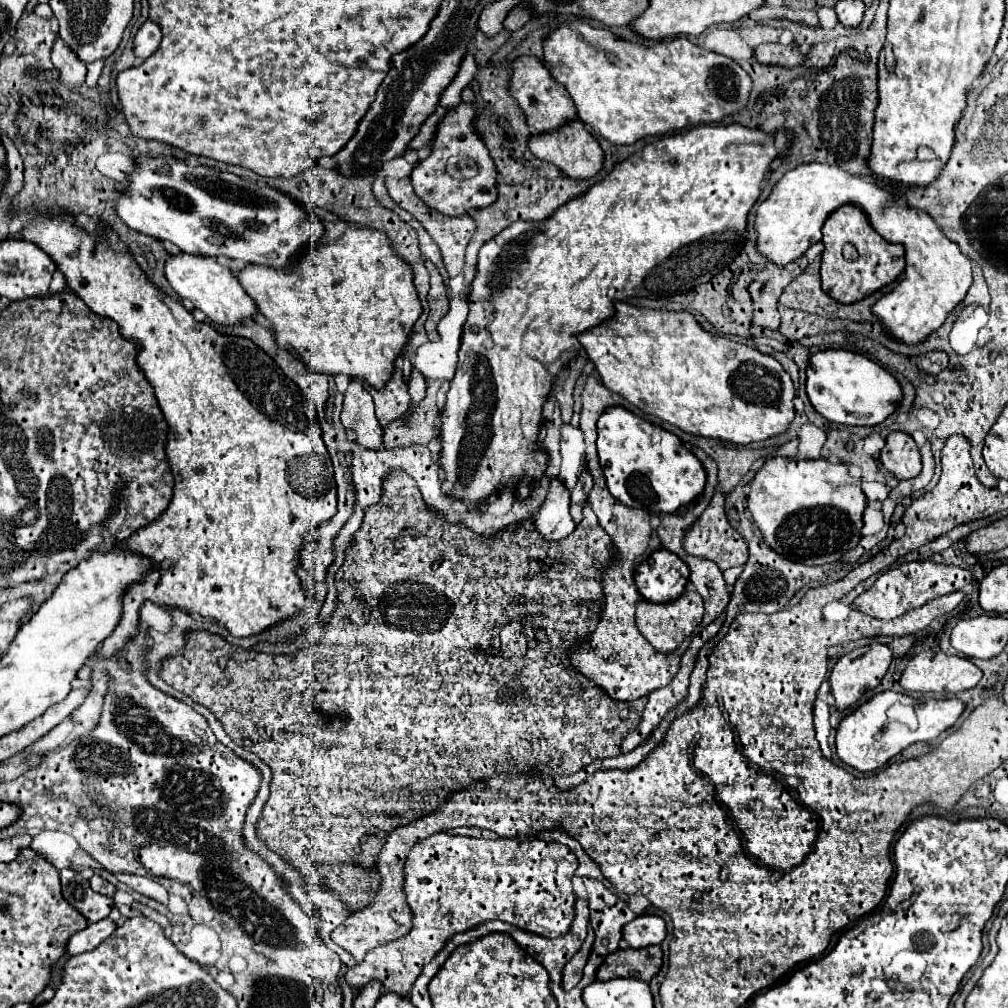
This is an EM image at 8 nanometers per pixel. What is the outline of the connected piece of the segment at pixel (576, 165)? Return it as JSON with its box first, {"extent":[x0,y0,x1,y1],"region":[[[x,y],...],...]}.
{"extent":[528,120,604,180],"region":[[[580,120],[570,122],[568,126],[556,130],[556,132],[546,132],[546,134],[536,134],[530,138],[528,142],[532,154],[540,160],[546,160],[550,164],[556,164],[566,176],[574,178],[574,180],[586,180],[596,176],[602,170],[602,162],[604,162],[604,152],[600,148],[600,144],[592,138],[590,132],[584,130],[584,124]]]}

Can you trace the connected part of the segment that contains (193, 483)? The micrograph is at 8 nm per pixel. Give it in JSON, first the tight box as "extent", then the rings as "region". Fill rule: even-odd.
{"extent":[20,214,336,660],"region":[[[62,214],[30,224],[20,232],[20,238],[38,244],[52,256],[66,276],[68,290],[82,298],[92,312],[112,318],[126,340],[134,340],[142,346],[138,366],[152,384],[170,426],[166,456],[176,480],[174,496],[156,522],[136,530],[126,540],[132,550],[150,556],[154,566],[168,568],[156,568],[146,576],[146,582],[128,588],[124,594],[122,620],[102,644],[98,658],[108,660],[116,656],[138,632],[138,614],[146,600],[212,618],[224,624],[236,638],[256,636],[310,608],[312,600],[304,594],[302,580],[298,578],[300,546],[310,530],[336,514],[334,470],[322,442],[316,408],[262,348],[246,338],[224,336],[216,332],[212,324],[196,322],[178,300],[166,296],[146,280],[146,274],[130,258],[130,252],[114,232],[106,232],[104,228],[102,232],[106,240],[98,242],[94,234],[66,222]]]}

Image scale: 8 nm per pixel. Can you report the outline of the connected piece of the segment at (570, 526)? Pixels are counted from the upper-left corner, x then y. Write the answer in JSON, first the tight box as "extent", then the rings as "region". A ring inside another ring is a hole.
{"extent":[534,478,576,542],"region":[[[554,478],[546,502],[542,504],[542,508],[534,518],[534,526],[544,540],[558,542],[574,532],[576,526],[570,518],[568,506],[570,506],[570,492],[558,478]]]}

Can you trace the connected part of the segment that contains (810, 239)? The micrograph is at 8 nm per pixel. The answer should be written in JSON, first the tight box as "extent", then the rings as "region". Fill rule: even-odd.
{"extent":[756,164,972,344],"region":[[[800,164],[788,170],[772,188],[770,196],[758,206],[756,212],[756,250],[774,262],[784,266],[800,258],[814,242],[822,240],[822,226],[832,210],[842,204],[860,206],[876,232],[886,236],[888,242],[900,242],[906,246],[906,270],[902,280],[890,294],[884,294],[872,312],[878,318],[882,330],[904,344],[920,344],[932,332],[936,332],[948,318],[948,314],[964,300],[972,284],[970,258],[966,258],[958,244],[948,240],[932,218],[922,210],[910,206],[900,206],[894,198],[872,182],[858,176],[850,176],[840,168],[830,168],[828,164]]]}

